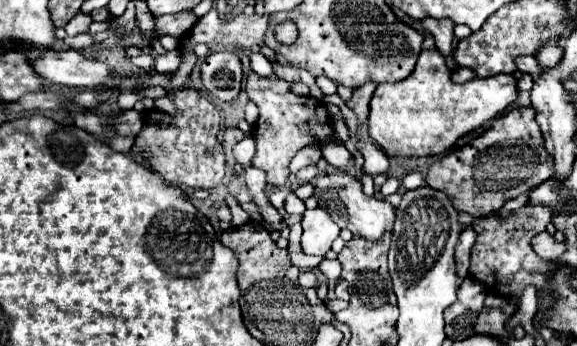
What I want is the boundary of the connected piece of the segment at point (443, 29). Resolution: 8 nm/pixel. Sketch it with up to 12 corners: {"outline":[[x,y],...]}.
{"outline":[[424,19],[436,47],[448,57],[454,39],[452,19]]}

